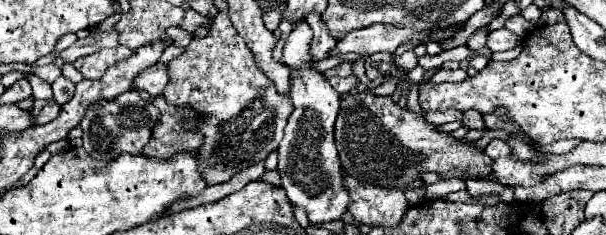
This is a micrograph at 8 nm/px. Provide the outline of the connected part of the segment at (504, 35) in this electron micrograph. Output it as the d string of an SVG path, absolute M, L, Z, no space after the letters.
M499 28L487 36L487 46L491 52L503 52L503 50L515 48L519 42L521 42L521 38L515 36L513 32L509 32L507 28Z

